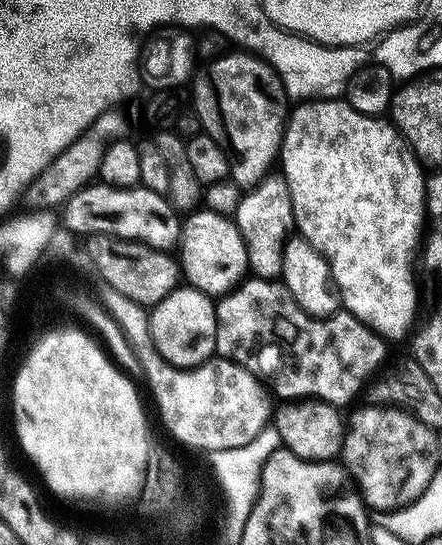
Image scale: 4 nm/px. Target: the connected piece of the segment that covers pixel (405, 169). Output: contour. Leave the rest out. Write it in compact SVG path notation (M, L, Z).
M319 98L312 101L299 102L287 116L278 161L280 166L282 165L280 171L287 183L291 197L295 228L299 236L308 240L317 252L327 260L330 267L331 279L335 285L341 306L351 312L368 328L374 330L382 338L385 338L387 342L393 343L393 341L398 341L407 332L406 337L413 328L412 323L416 313L416 287L412 281L412 273L410 271L410 253L415 247L416 251L419 246L422 235L420 229L422 227L423 230L426 219L426 175L422 173L423 166L421 162L411 152L409 145L403 140L398 129L385 118L363 115L351 107L344 99Z

